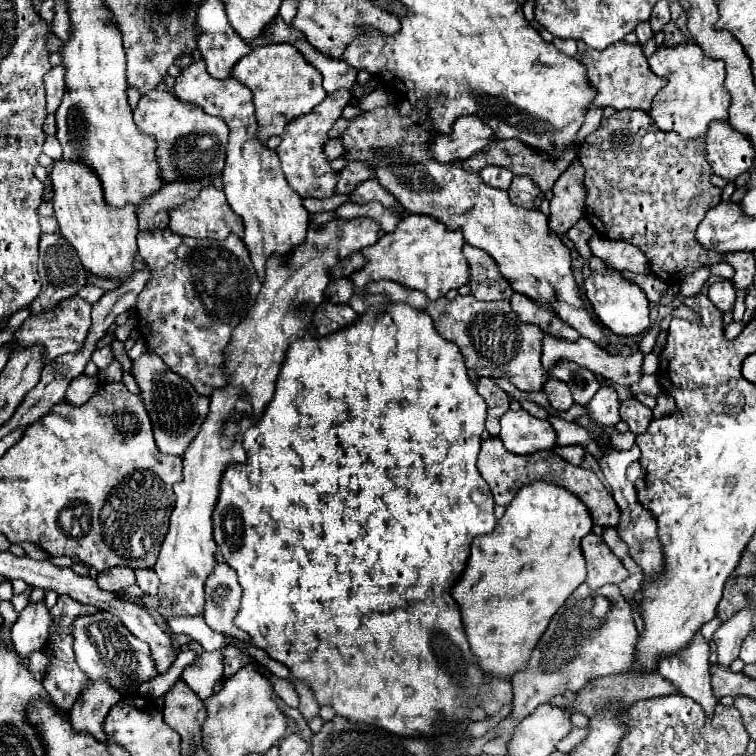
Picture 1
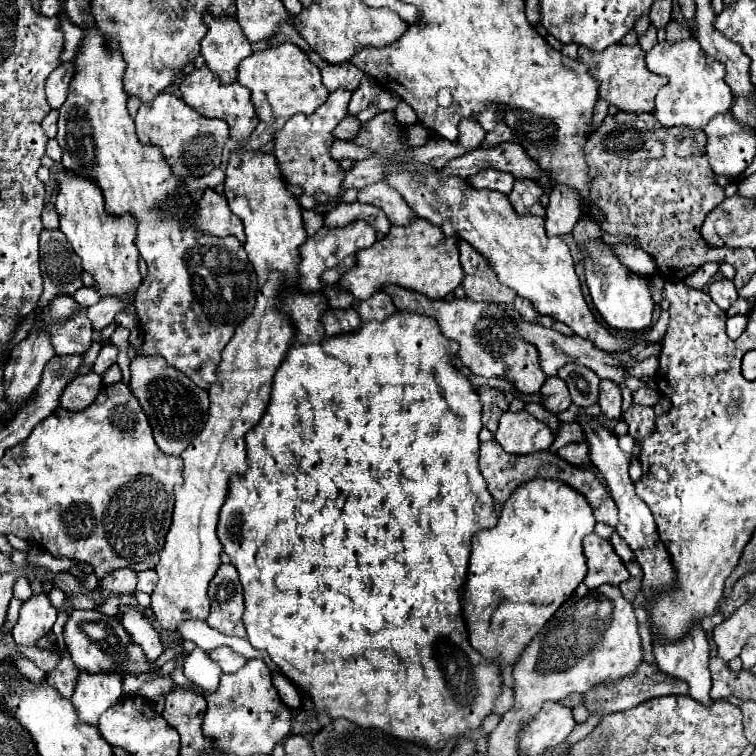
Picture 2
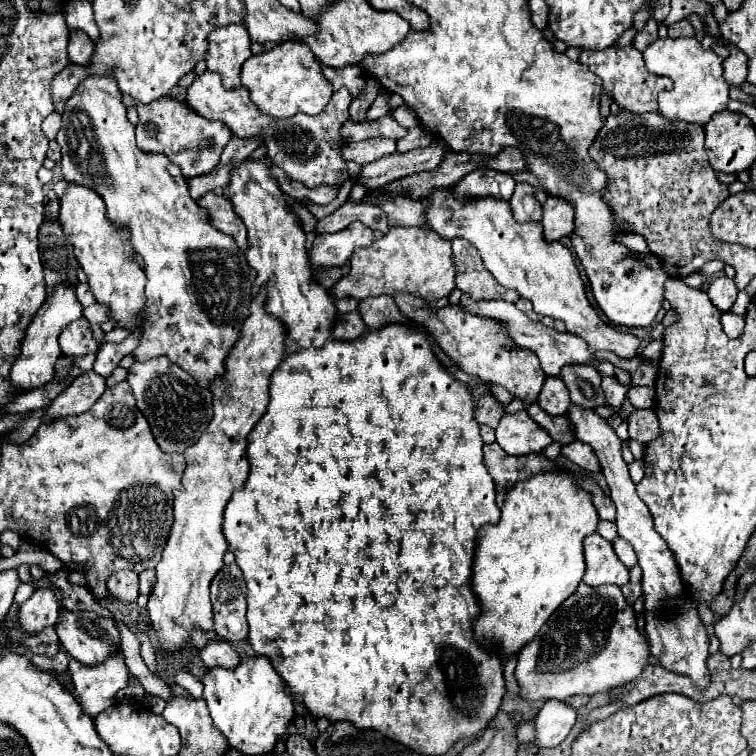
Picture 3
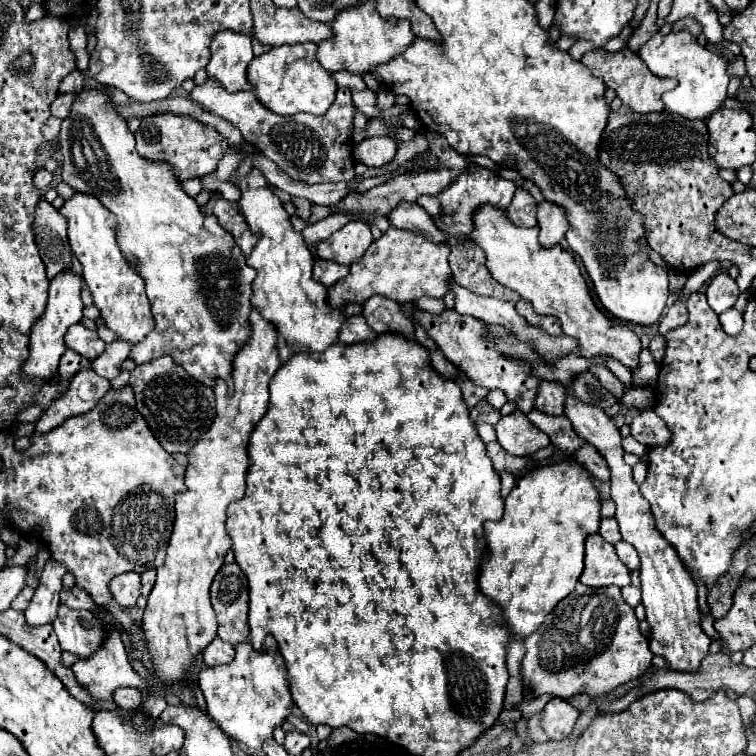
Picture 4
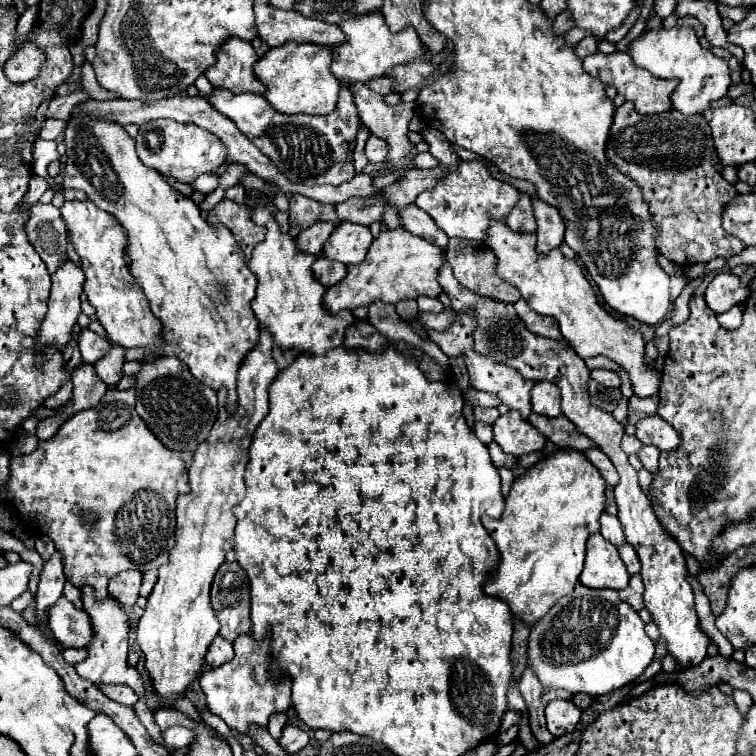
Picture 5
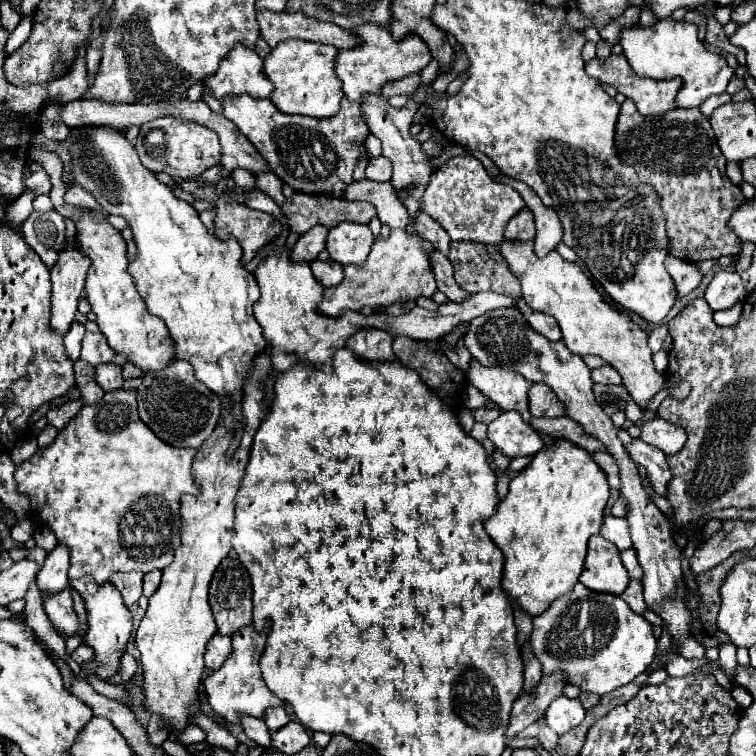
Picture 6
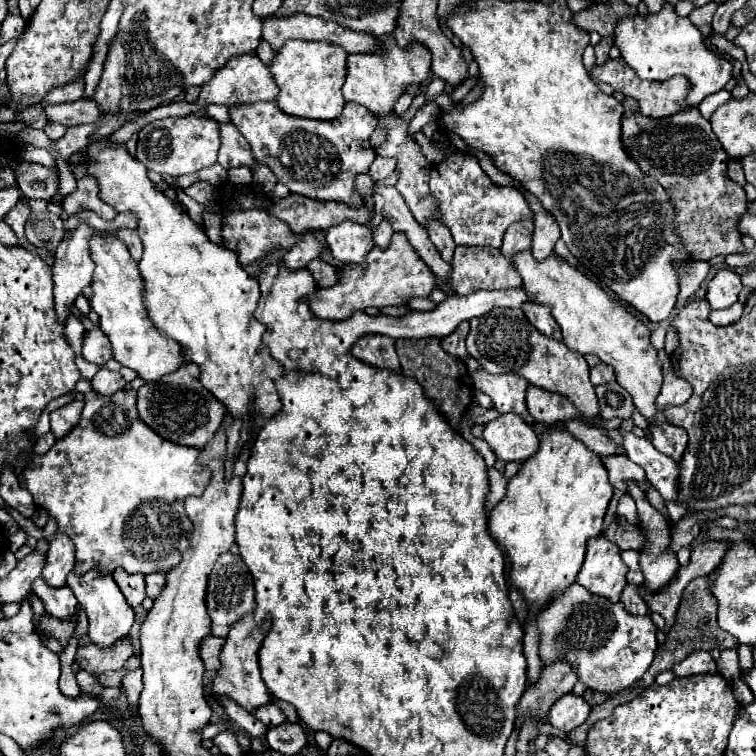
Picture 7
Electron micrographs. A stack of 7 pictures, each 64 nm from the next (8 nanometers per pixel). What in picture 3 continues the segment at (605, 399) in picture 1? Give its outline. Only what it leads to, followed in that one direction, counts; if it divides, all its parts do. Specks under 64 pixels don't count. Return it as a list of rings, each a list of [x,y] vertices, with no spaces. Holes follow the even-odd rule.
[[[604,376],[604,378],[602,378],[602,390],[604,390],[604,396],[606,396],[606,406],[610,406],[610,408],[614,408],[614,410],[620,410],[628,386],[622,386],[622,384],[620,384],[616,378],[612,378],[612,376]]]

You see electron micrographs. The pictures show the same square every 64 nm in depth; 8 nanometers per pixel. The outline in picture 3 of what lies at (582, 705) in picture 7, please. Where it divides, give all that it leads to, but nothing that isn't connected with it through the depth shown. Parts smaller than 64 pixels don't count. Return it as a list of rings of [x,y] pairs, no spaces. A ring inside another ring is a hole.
[[[546,700],[542,710],[534,718],[536,738],[534,746],[538,748],[554,748],[558,746],[576,724],[576,710],[566,706],[560,700]]]

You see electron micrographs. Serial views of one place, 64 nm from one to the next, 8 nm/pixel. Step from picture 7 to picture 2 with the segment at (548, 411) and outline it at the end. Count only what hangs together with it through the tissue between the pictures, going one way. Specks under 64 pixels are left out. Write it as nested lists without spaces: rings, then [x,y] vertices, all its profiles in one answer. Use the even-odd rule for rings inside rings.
[[[550,376],[550,378],[544,382],[540,394],[542,394],[542,404],[544,404],[552,414],[558,414],[558,412],[562,412],[562,410],[568,410],[570,404],[572,404],[570,392],[568,392],[564,380],[560,380],[558,376]]]

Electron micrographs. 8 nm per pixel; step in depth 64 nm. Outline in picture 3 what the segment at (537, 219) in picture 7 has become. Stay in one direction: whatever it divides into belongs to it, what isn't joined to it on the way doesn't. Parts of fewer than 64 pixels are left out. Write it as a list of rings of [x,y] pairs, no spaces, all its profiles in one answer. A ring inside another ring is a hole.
[[[550,196],[546,204],[542,206],[542,226],[544,226],[544,238],[548,242],[560,240],[574,230],[574,206],[560,198],[560,196]]]

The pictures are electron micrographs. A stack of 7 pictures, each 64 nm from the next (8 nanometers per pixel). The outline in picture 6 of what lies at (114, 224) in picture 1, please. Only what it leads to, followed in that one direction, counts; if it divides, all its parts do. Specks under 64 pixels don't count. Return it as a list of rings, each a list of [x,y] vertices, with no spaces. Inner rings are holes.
[[[64,204],[58,208],[58,212],[66,220],[74,222],[78,250],[92,262],[86,276],[86,300],[90,302],[96,322],[102,334],[108,338],[110,348],[114,348],[118,354],[126,354],[130,362],[140,366],[144,372],[160,370],[164,364],[168,364],[168,360],[174,358],[172,340],[166,324],[146,310],[142,296],[136,292],[134,280],[128,274],[126,242],[122,232],[116,230],[98,210]]]

